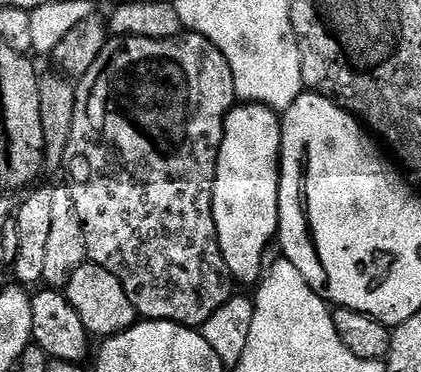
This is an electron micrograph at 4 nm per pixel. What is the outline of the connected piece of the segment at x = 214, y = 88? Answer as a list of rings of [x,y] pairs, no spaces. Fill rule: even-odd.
[[[187,31],[185,34],[179,34],[172,40],[153,40],[152,38],[132,38],[131,36],[119,36],[117,38],[107,39],[104,50],[100,54],[100,58],[96,58],[96,62],[92,62],[92,70],[88,70],[88,74],[84,74],[77,81],[76,91],[74,93],[74,101],[76,102],[76,110],[72,114],[72,138],[68,138],[68,150],[66,151],[66,162],[64,165],[64,173],[70,181],[68,187],[72,194],[72,202],[76,202],[76,214],[80,214],[80,226],[84,230],[84,246],[86,247],[86,259],[96,266],[104,266],[104,270],[108,270],[108,274],[120,278],[120,286],[124,286],[124,294],[128,294],[128,299],[132,301],[132,306],[136,306],[139,317],[143,321],[148,320],[167,320],[173,324],[179,324],[185,328],[195,330],[201,329],[204,322],[208,322],[208,318],[212,318],[212,314],[216,314],[216,310],[220,310],[220,306],[224,306],[224,302],[228,302],[230,297],[235,295],[236,281],[230,275],[228,266],[224,262],[224,254],[220,250],[220,242],[216,234],[216,222],[214,221],[214,179],[216,178],[216,170],[218,169],[218,155],[220,154],[220,146],[224,138],[224,126],[226,125],[226,116],[231,108],[235,107],[236,97],[234,94],[234,75],[228,66],[228,60],[224,58],[224,54],[220,54],[220,50],[212,42],[208,42],[208,38],[204,38],[200,34]]]

